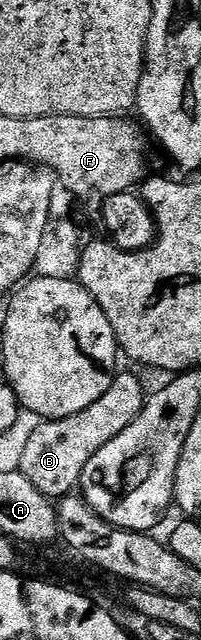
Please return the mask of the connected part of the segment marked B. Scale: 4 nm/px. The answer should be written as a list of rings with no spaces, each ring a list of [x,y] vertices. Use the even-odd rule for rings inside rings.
[[[117,372],[109,390],[80,414],[41,420],[34,435],[30,435],[26,442],[19,473],[49,499],[69,496],[79,486],[82,471],[86,471],[86,463],[90,463],[90,459],[94,459],[94,455],[98,455],[98,451],[102,451],[110,439],[118,439],[118,435],[122,435],[122,431],[134,423],[145,400],[143,383],[132,373]]]

